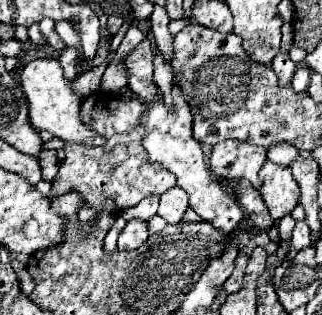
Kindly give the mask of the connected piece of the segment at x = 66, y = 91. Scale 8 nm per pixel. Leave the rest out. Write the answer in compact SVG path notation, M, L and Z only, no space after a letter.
M32 60L28 62L22 72L20 72L20 86L24 90L24 96L28 100L28 118L30 126L36 132L50 132L52 136L64 140L64 142L76 142L76 144L86 144L86 146L102 146L104 140L96 132L90 132L80 120L80 102L82 98L76 96L68 80L62 74L62 66L58 60Z

